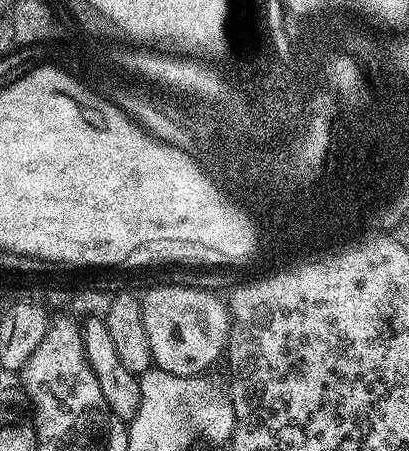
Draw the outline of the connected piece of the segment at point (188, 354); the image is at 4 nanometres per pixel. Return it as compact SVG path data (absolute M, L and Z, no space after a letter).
M158 284L155 288L150 288L146 293L141 293L142 313L144 314L144 330L148 334L148 346L152 346L152 358L154 359L153 367L164 370L168 374L176 374L177 376L200 376L209 373L210 367L217 362L218 359L223 359L224 353L227 351L230 343L230 309L218 296L213 296L210 292L205 292L202 288L185 288L182 284Z

